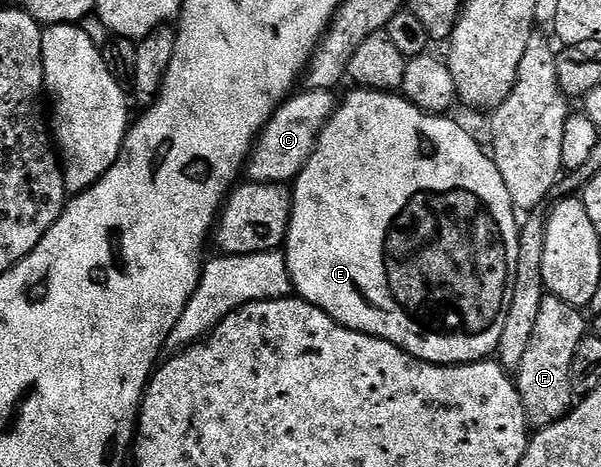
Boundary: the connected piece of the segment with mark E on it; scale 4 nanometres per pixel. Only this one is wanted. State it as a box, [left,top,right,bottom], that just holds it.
[283,87,519,365]

